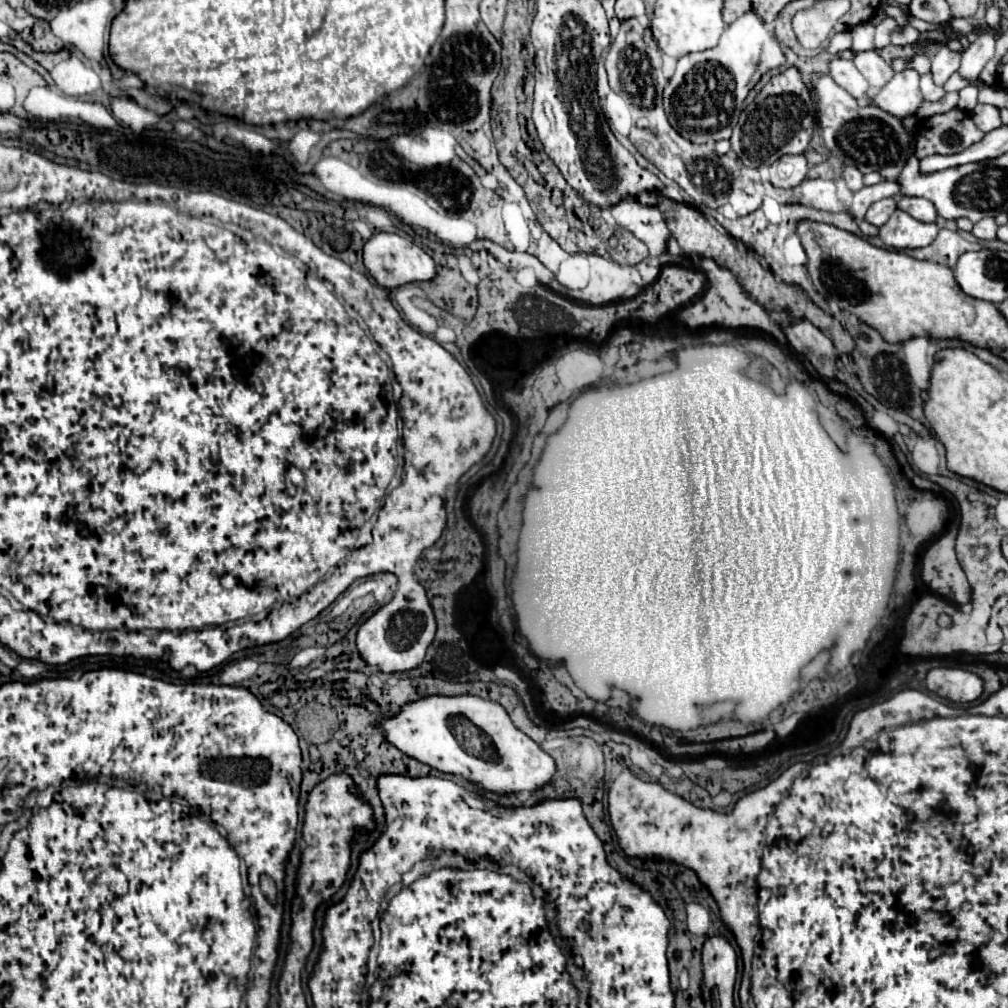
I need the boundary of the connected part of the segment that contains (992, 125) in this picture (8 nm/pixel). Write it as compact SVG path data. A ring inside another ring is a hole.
M979 103L979 105L971 111L971 119L973 119L973 123L975 123L981 131L985 131L985 133L989 133L989 131L993 131L993 129L997 129L997 127L1001 125L999 109L997 109L995 105L983 105L983 103Z

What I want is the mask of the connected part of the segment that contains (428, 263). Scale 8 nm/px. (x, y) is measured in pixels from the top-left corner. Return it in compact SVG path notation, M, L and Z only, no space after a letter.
M377 233L373 239L369 239L363 247L363 263L371 277L379 283L379 287L385 289L395 289L415 281L429 281L437 273L435 261L421 247L411 241L405 241L405 237L397 233Z

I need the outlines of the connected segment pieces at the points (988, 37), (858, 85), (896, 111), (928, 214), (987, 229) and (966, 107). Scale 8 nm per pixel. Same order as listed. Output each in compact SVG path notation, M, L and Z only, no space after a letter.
M987 31L977 41L973 41L969 45L969 49L965 49L965 53L961 57L959 75L967 81L979 79L979 73L983 71L985 63L993 57L993 53L995 53L995 37L993 37L993 33Z
M835 59L831 63L831 71L829 75L833 77L833 81L843 87L845 91L849 91L849 95L853 95L855 99L863 101L869 97L869 83L867 79L859 73L859 69L853 65L853 61L847 59Z
M913 69L897 73L875 97L873 103L883 111L895 117L915 115L923 103L923 95L919 91L919 75Z
M899 197L897 207L923 223L933 223L937 219L937 209L933 207L933 203L921 197Z
M987 217L987 219L981 219L979 223L975 223L975 227L973 227L973 231L971 231L977 239L995 239L995 235L997 235L997 223L995 223L995 219L991 219L991 217Z
M973 85L963 87L959 91L959 107L961 107L961 111L969 113L975 105L977 105L977 87L973 87Z

